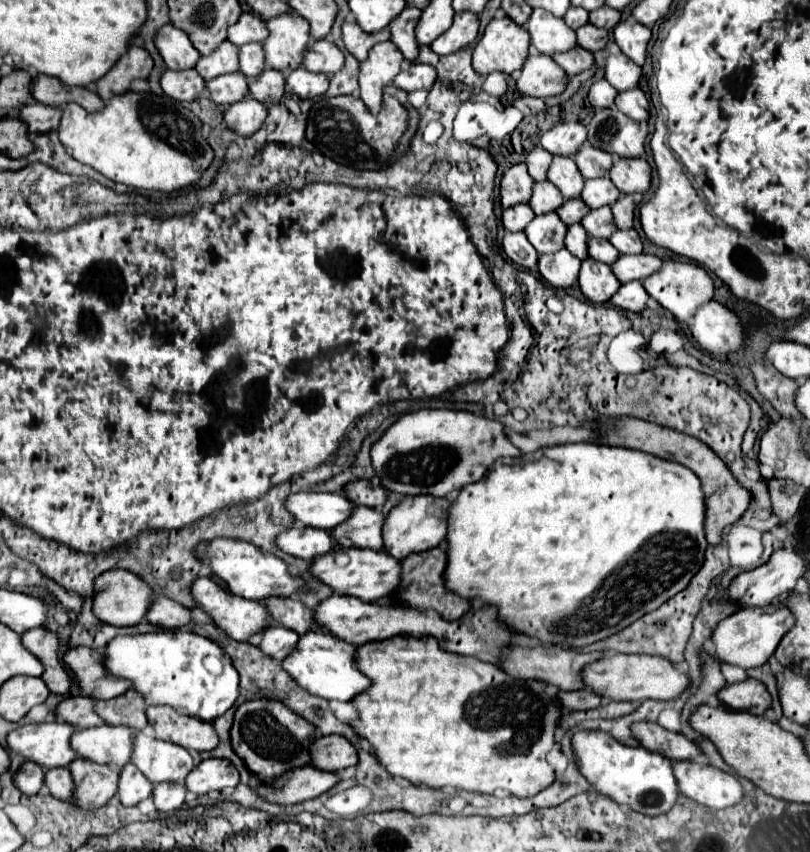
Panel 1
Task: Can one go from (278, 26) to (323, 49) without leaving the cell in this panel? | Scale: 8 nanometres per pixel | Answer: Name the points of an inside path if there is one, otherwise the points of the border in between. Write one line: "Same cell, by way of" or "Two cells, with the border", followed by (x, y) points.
Two cells, with the border (302, 66), (303, 53), (306, 49), (306, 46), (310, 43), (310, 40)

